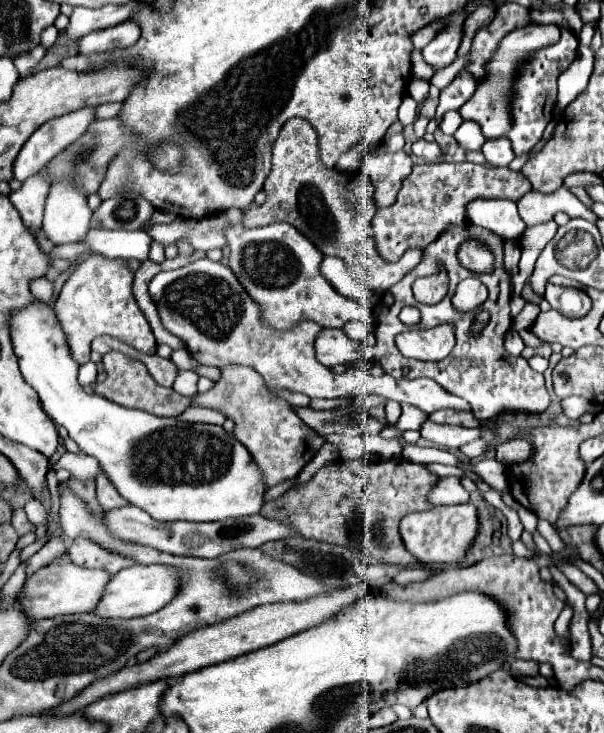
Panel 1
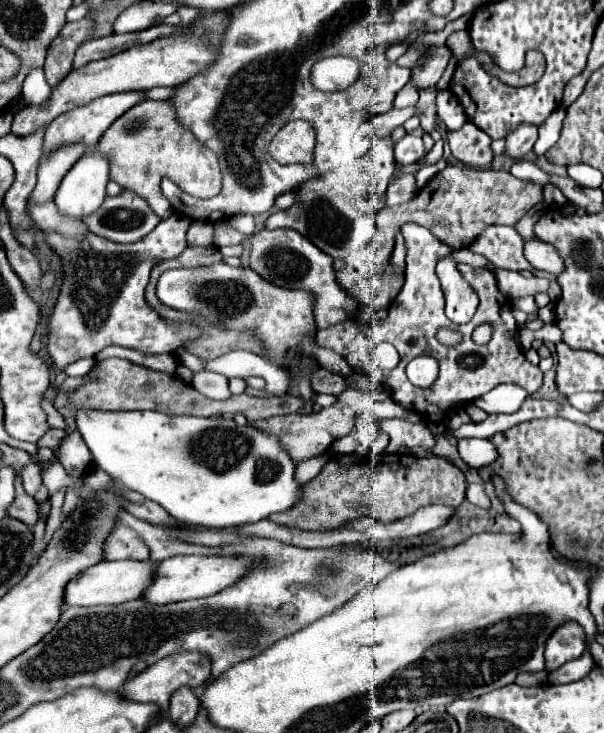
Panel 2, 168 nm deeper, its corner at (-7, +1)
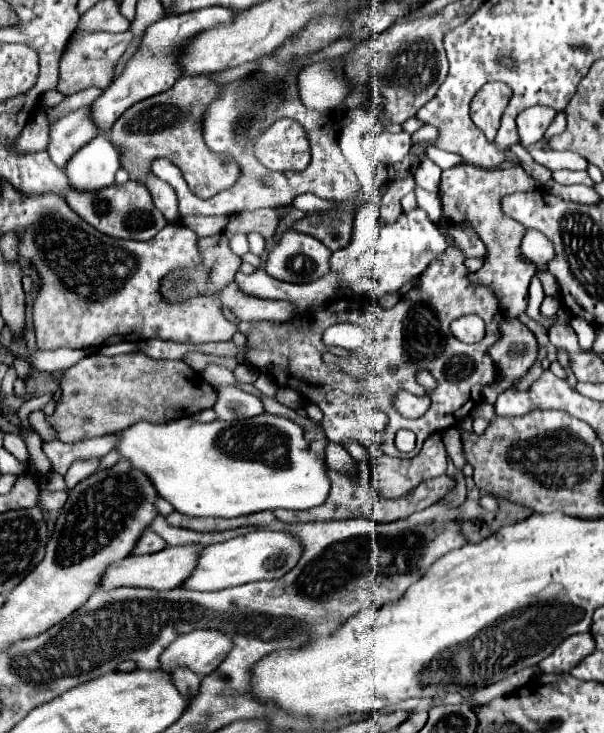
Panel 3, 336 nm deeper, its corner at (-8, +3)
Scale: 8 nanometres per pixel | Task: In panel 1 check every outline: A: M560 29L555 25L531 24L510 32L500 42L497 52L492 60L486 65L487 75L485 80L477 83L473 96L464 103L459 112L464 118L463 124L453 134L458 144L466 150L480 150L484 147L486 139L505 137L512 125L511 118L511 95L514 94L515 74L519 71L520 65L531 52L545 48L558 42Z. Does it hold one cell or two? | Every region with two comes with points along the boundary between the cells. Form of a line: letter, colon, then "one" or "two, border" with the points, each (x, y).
A: two, border (465, 121), (470, 119), (475, 122), (486, 138)

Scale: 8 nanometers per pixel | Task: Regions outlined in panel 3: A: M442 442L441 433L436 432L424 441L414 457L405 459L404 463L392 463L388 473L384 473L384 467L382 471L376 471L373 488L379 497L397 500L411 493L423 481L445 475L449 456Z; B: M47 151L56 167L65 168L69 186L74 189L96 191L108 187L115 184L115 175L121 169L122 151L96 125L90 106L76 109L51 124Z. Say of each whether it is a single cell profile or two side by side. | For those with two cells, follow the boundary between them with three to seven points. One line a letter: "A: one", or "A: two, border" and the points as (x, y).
A: one
B: two, border (101, 133), (86, 142), (65, 163), (65, 167)

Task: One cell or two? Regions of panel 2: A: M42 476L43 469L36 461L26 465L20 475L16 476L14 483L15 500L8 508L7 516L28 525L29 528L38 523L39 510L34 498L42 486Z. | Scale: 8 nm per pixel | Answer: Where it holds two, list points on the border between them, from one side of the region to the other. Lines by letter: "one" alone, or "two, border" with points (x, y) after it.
A: two, border (19, 475), (23, 489), (33, 498)

